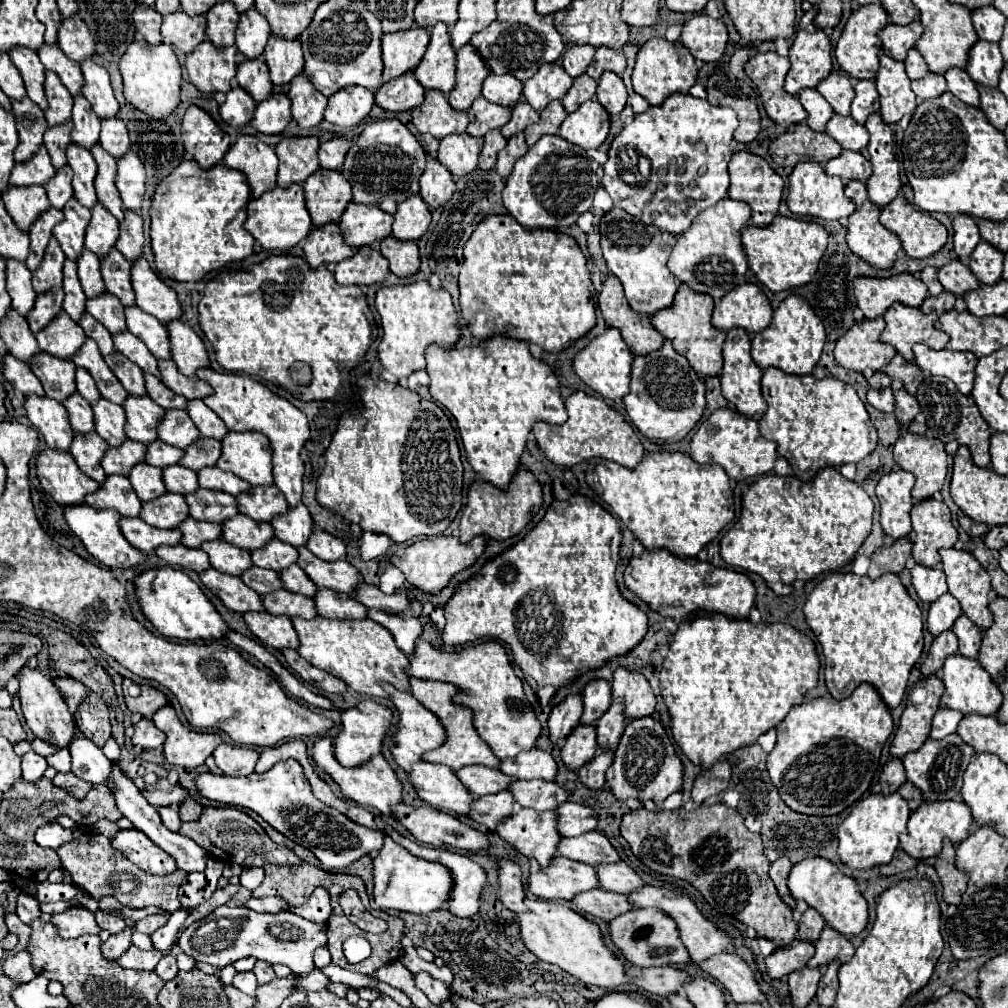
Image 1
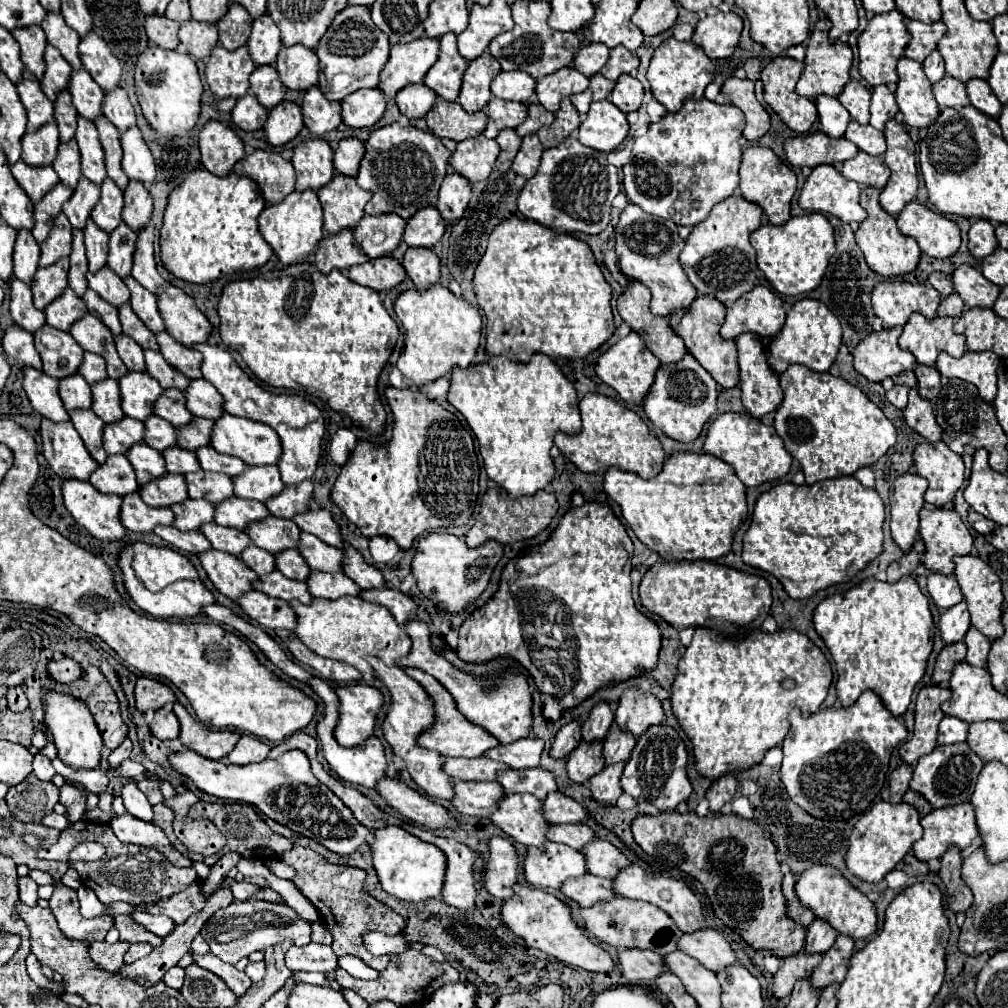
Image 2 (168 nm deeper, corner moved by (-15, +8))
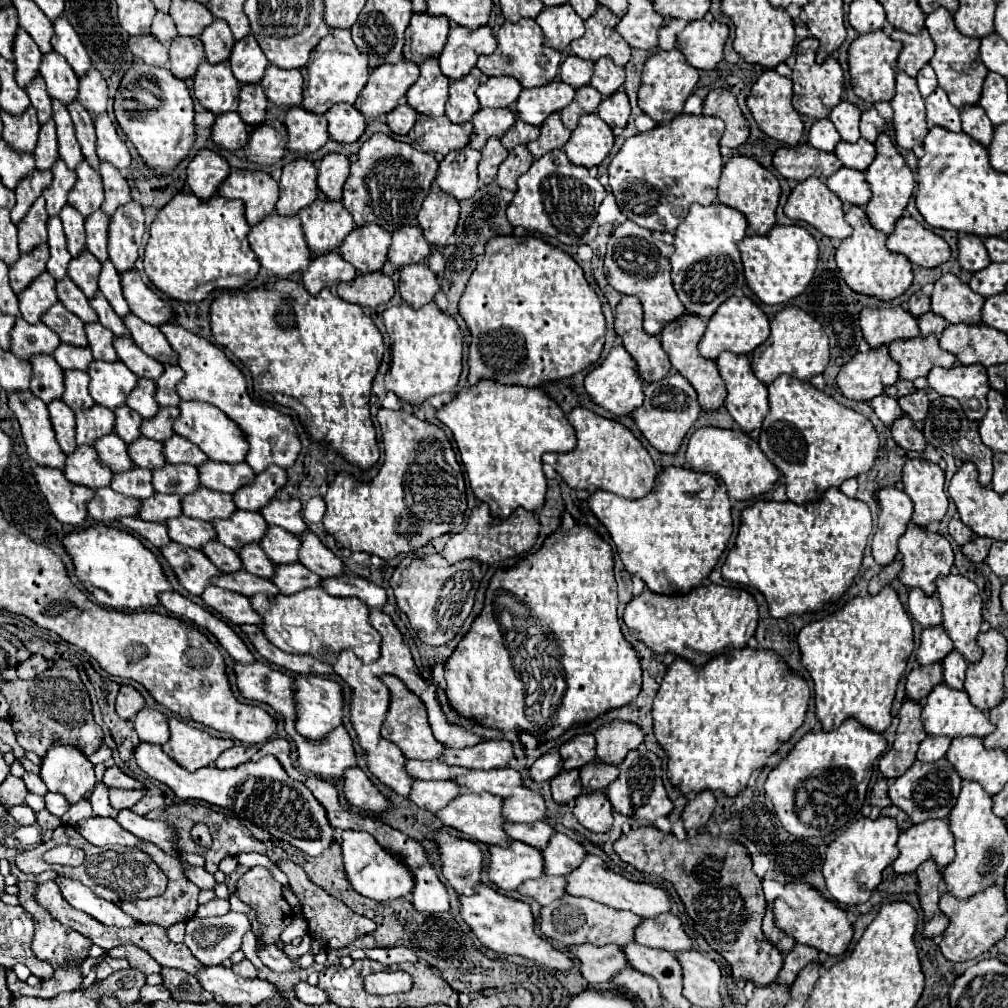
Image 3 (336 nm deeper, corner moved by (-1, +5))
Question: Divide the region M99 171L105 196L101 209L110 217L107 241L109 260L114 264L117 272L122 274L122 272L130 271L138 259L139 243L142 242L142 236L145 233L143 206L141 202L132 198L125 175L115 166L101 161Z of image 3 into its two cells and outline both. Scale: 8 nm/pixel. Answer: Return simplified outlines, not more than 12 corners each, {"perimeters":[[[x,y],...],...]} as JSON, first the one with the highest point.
{"perimeters":[[[101,161],[105,196],[101,209],[111,217],[133,198],[125,175]],[[141,202],[110,217],[107,250],[117,272],[130,271],[145,233]]]}

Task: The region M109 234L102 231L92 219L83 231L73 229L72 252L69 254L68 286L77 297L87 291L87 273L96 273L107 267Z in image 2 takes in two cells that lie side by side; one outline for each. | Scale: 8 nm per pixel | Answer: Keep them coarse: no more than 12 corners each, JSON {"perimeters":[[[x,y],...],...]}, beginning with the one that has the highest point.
{"perimeters":[[[92,219],[83,234],[89,272],[107,267],[109,234]],[[73,229],[68,286],[87,291],[89,263],[83,231]]]}

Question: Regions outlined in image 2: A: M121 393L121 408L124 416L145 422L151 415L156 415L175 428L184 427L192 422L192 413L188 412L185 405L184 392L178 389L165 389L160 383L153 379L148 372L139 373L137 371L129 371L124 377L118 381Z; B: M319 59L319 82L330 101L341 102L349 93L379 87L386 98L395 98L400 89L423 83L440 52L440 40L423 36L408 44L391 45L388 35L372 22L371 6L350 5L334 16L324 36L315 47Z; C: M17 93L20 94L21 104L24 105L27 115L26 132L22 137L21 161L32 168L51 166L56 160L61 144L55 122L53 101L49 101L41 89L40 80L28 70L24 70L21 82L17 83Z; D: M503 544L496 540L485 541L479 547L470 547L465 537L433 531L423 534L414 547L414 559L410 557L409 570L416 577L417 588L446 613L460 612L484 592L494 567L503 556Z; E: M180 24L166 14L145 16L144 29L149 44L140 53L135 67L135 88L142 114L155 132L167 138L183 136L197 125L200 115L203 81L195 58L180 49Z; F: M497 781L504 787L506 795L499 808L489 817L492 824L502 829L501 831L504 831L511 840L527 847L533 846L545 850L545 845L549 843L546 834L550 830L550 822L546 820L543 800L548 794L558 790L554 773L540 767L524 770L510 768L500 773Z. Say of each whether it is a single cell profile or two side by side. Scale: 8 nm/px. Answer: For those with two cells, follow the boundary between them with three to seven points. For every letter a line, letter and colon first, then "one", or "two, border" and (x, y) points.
A: two, border (165, 390), (155, 400), (152, 406), (153, 413)
B: two, border (391, 45), (387, 60), (379, 73), (378, 86)
C: two, border (54, 120), (52, 119), (43, 124), (34, 132), (26, 132)
D: one
E: two, border (149, 42), (152, 41), (164, 48), (179, 49)
F: two, border (506, 794), (529, 792), (542, 800)

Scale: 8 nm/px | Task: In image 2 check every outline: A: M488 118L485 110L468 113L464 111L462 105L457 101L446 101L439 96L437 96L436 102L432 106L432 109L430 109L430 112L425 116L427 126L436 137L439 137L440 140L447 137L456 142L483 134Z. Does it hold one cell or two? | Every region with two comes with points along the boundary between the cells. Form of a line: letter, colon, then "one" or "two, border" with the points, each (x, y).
A: one

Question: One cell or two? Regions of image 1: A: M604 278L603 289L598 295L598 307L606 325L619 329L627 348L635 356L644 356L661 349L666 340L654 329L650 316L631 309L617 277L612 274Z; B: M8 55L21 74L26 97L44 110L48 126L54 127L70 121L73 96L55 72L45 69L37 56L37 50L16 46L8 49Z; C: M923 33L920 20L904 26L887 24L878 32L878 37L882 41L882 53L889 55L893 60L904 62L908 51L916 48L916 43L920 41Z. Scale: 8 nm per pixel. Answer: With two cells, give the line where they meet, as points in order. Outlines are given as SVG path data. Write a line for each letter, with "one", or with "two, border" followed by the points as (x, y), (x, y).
A: one
B: two, border (45, 69), (42, 86), (47, 104), (44, 110)
C: one

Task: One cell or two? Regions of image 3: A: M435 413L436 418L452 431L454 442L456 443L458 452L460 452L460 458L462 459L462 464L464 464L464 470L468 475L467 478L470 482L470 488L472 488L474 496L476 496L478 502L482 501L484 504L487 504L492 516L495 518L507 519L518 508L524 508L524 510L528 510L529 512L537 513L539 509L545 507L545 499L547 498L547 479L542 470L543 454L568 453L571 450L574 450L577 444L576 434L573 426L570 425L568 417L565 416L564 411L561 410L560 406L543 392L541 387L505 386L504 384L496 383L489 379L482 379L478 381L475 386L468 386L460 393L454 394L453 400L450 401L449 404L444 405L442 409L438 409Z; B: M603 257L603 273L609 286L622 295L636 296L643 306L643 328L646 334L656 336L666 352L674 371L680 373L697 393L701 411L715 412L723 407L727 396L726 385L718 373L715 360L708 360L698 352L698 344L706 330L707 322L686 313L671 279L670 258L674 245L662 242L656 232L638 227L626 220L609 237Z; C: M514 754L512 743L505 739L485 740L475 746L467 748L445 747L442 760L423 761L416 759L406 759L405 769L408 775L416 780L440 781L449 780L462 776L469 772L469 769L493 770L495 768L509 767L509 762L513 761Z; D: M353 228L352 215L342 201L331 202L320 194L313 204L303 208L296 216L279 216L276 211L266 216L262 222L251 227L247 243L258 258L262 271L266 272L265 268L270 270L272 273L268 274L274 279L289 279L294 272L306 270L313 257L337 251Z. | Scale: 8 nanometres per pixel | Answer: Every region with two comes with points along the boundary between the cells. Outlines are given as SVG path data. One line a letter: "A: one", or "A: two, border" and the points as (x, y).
A: one
B: two, border (685, 311), (681, 316), (668, 323), (661, 330), (659, 336)
C: two, border (441, 760), (449, 765), (457, 765), (468, 769)
D: two, border (298, 215), (305, 243), (313, 256)

